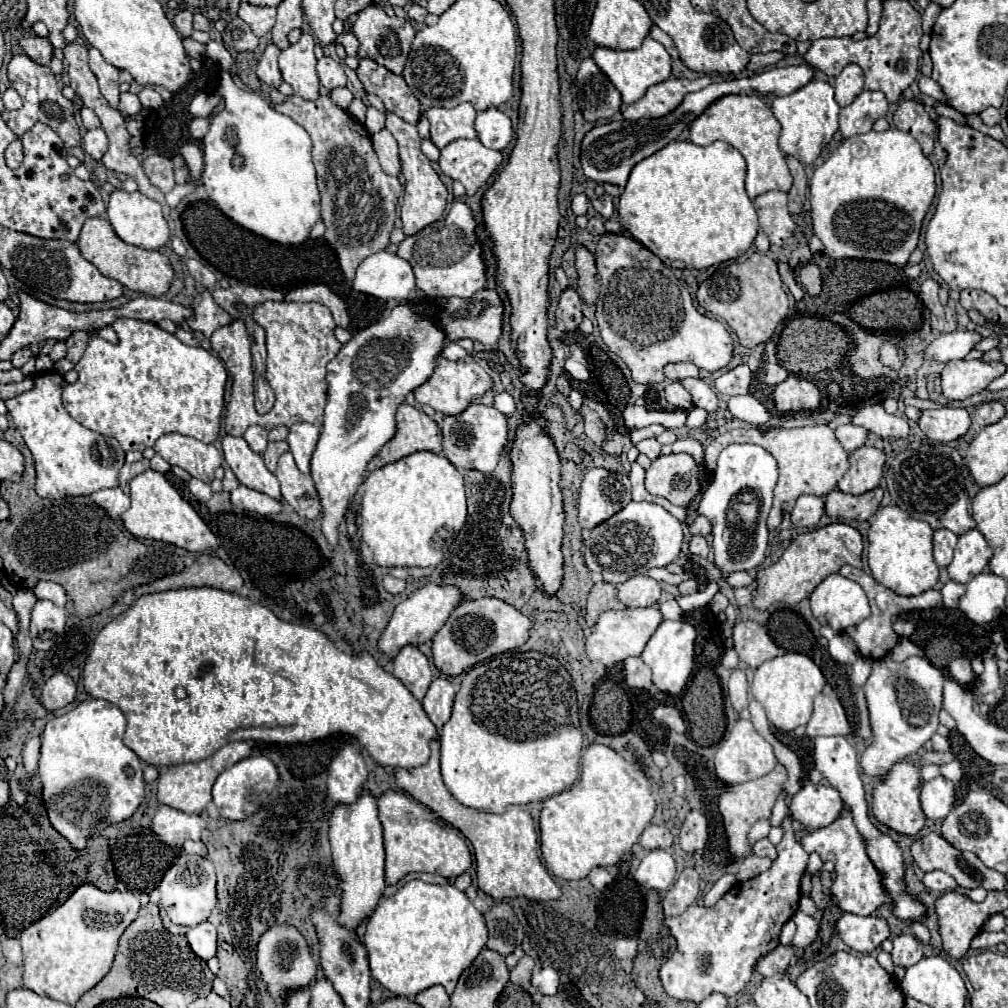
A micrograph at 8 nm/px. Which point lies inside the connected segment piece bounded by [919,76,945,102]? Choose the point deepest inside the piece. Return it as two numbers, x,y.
926,85

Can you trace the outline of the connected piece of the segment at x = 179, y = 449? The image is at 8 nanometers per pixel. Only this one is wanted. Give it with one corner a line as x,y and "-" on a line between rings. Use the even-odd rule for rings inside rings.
183,434
161,436
155,442
155,452
171,466
179,466
203,482
211,482
215,468
221,466
221,452
213,444
203,444

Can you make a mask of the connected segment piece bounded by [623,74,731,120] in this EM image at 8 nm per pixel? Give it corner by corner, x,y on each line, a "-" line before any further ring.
703,74
697,80
683,80
683,78
669,78
665,82
659,82
651,86
645,96
629,106
623,108
625,120
641,120
641,118
663,118
665,114
671,114
689,92
697,92
713,82
731,80
731,76
707,76

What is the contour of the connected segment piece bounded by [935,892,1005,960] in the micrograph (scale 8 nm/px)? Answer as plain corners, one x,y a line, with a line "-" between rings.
945,892
943,896
939,896
935,900
935,914
939,918
939,934
941,934
941,940
943,940
943,950
955,960
963,958
969,950
973,936
979,934
983,922
991,914
997,914
997,912
1003,912
1003,910
1005,910
1005,894
1003,892
989,892
987,898
979,904
971,902
967,896
959,894
959,892

